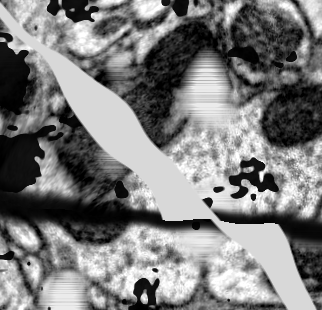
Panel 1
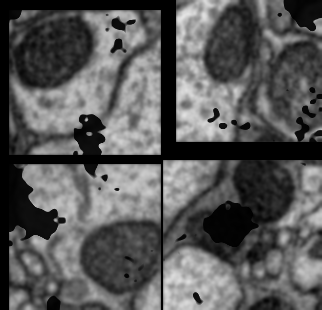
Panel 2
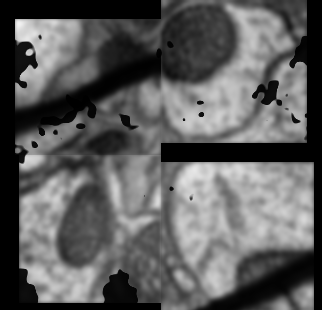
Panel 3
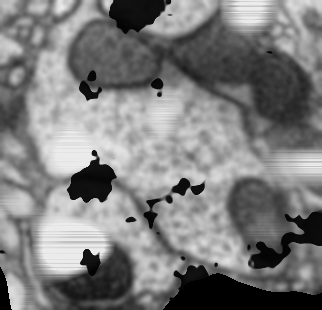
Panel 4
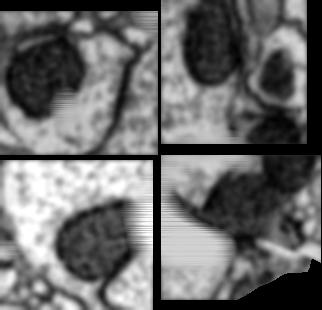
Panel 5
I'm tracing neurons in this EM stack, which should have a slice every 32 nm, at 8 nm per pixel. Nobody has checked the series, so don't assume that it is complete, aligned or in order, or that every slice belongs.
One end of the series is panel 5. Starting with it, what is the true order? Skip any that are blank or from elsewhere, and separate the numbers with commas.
5, 4, 1, 3, 2

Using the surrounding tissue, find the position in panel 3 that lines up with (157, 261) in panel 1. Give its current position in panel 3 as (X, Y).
(215, 205)

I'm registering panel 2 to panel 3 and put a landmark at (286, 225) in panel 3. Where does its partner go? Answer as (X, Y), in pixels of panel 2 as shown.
(131, 199)

